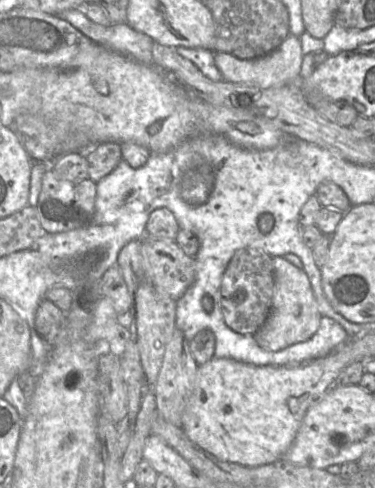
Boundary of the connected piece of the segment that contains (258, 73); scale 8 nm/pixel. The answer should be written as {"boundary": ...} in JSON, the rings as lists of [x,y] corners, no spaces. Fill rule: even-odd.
{"boundary":[[[290,34],[275,50],[260,58],[239,59],[224,52],[214,53],[215,65],[220,71],[224,81],[236,84],[253,85],[262,89],[298,81],[302,59],[303,54],[299,37]]]}

